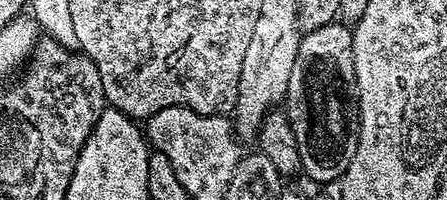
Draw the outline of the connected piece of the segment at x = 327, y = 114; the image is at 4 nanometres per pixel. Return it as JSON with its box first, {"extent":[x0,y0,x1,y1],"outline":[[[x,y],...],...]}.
{"extent":[285,20,359,184],"outline":[[[336,20],[316,30],[308,30],[299,39],[297,60],[293,60],[293,72],[289,76],[289,88],[285,109],[293,124],[293,136],[297,136],[297,148],[301,152],[302,173],[308,174],[315,184],[342,179],[353,156],[359,139],[359,89],[355,79],[353,56],[354,33],[350,25]]]}

